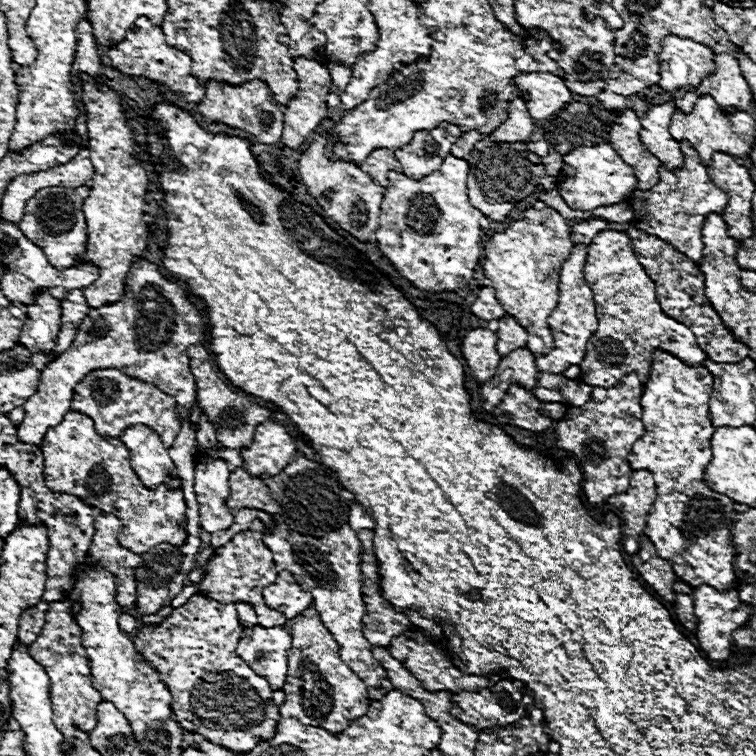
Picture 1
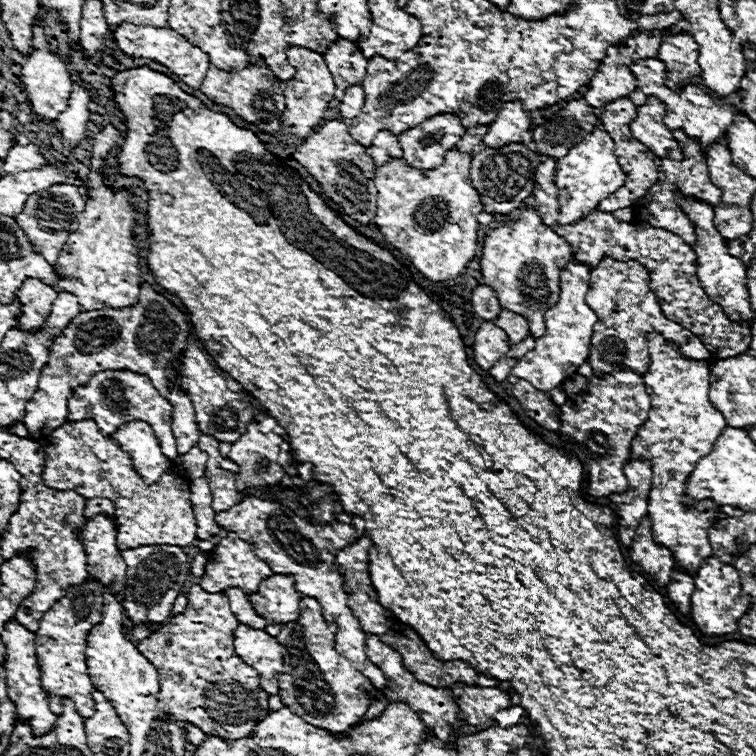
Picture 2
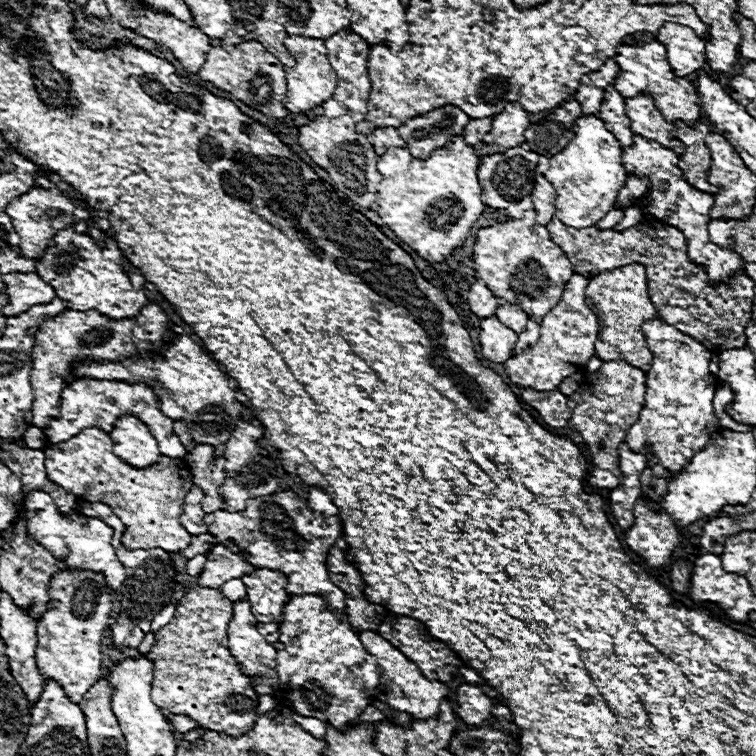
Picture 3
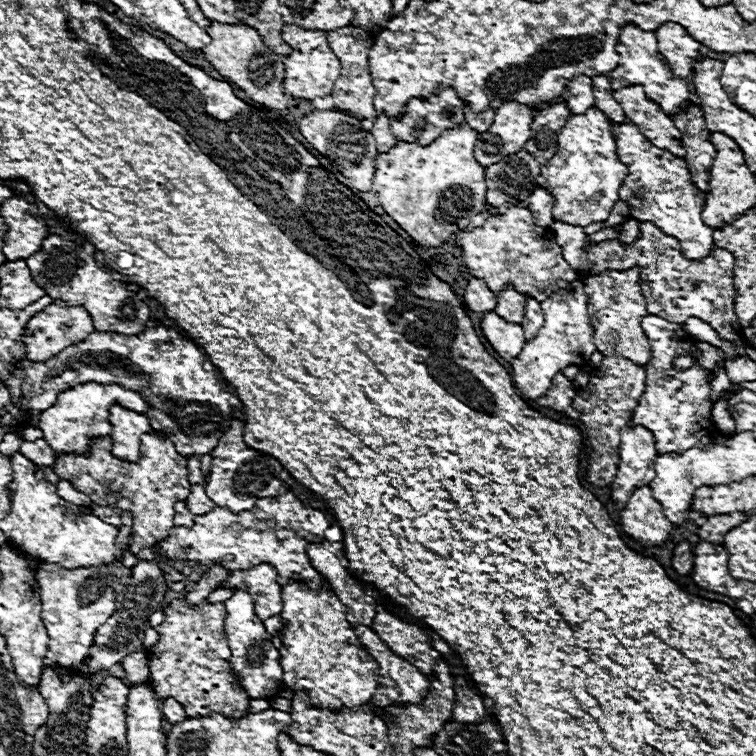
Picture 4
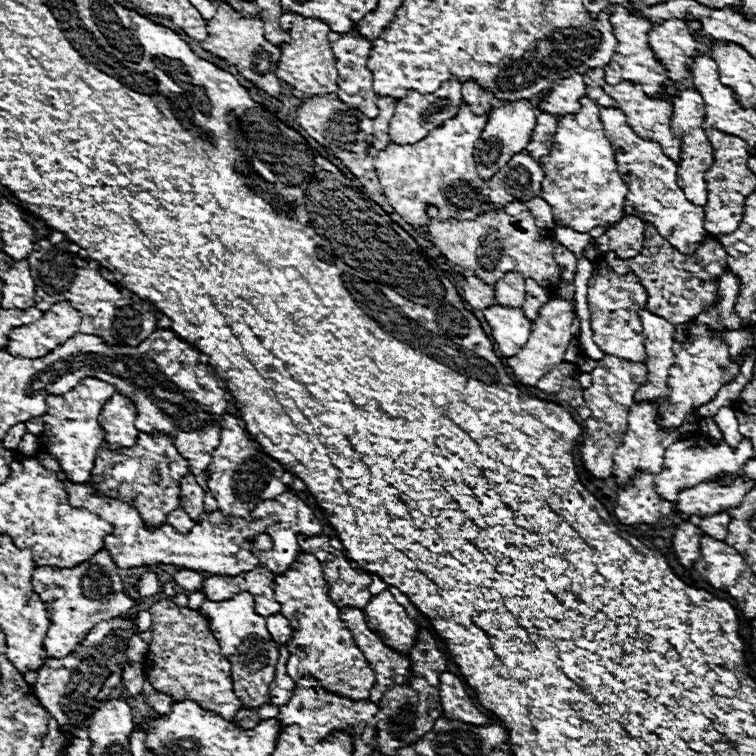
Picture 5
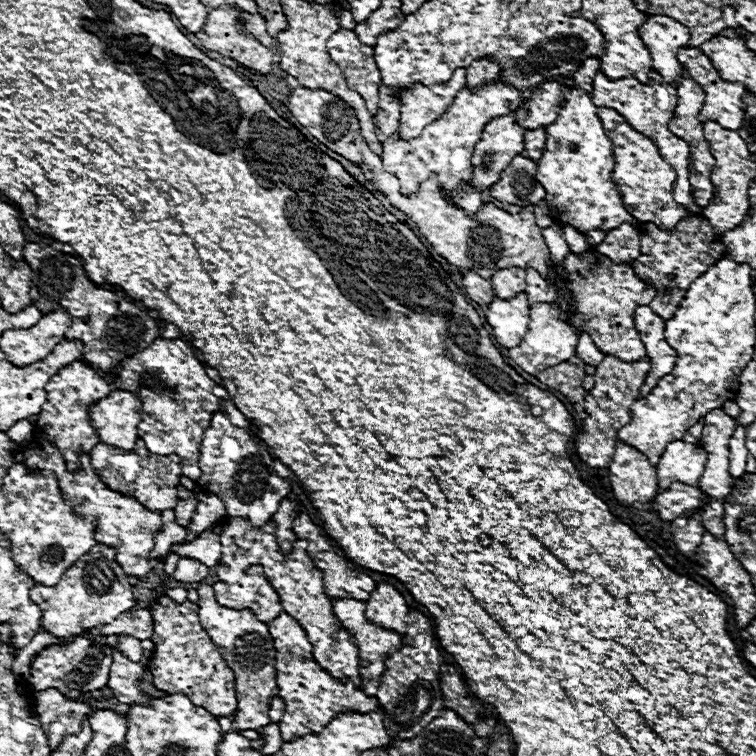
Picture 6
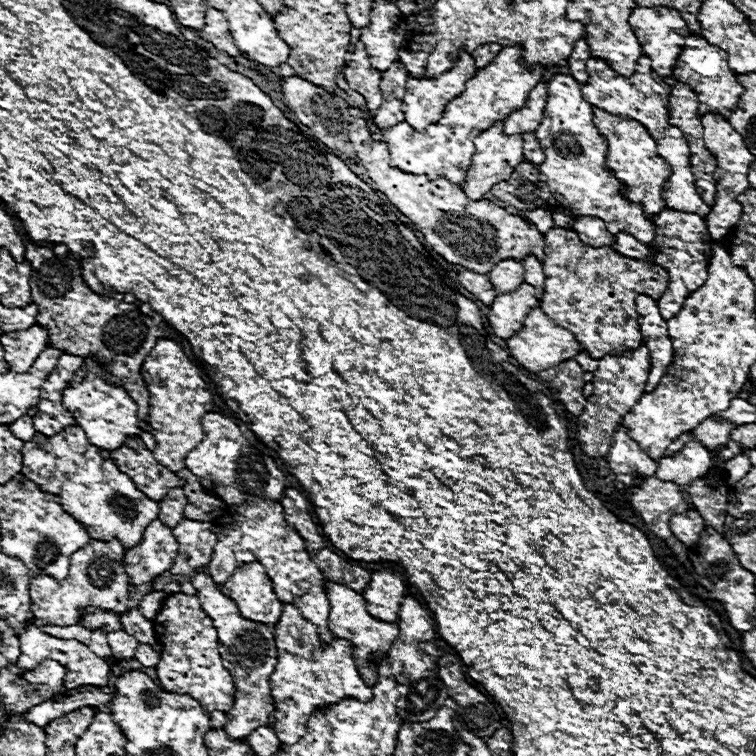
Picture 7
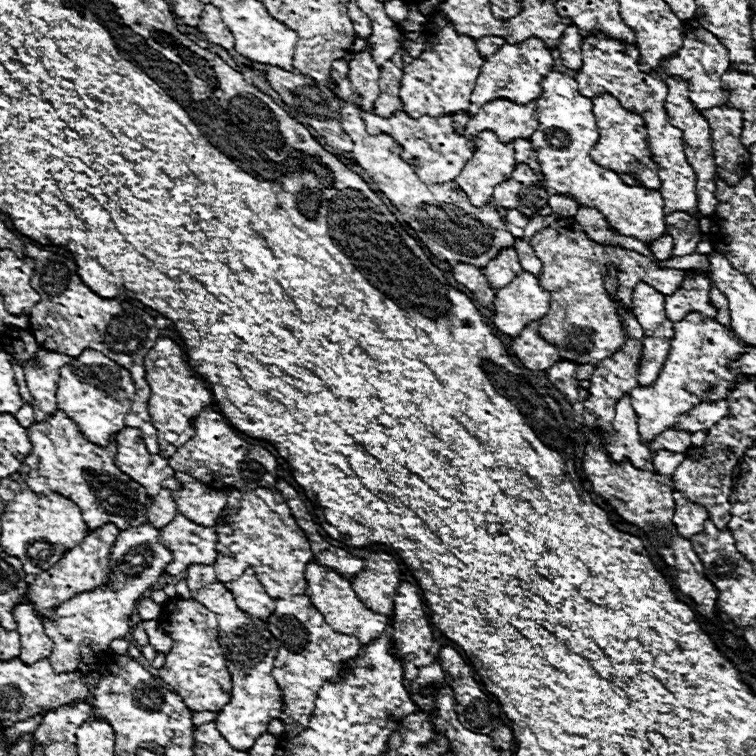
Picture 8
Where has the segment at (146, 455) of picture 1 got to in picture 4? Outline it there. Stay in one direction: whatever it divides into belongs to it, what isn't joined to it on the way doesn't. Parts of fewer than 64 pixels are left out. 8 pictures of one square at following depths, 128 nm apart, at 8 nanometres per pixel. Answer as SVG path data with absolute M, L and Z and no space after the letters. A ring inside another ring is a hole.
M116 404L110 408L108 420L112 422L112 454L116 454L116 458L136 462L140 456L140 436L150 430L148 418Z

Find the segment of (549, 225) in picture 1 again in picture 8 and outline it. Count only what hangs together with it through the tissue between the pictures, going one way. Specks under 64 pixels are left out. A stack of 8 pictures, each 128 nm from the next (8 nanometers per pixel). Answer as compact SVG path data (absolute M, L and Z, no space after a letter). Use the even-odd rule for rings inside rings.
M342 100L340 102L340 124L342 130L352 138L352 142L356 144L356 164L362 166L366 170L366 174L376 182L376 188L380 192L384 192L388 196L388 200L402 212L402 216L406 218L404 222L416 230L416 234L420 234L420 242L436 256L442 258L446 262L472 262L472 266L480 266L484 268L504 246L514 246L514 236L506 230L504 220L498 216L498 212L492 206L484 206L484 208L476 208L468 202L468 196L464 196L464 192L454 184L454 182L442 182L442 184L424 184L416 170L414 164L416 160L408 162L402 158L402 146L390 136L390 134L368 134L366 124L360 116L360 110L354 102Z

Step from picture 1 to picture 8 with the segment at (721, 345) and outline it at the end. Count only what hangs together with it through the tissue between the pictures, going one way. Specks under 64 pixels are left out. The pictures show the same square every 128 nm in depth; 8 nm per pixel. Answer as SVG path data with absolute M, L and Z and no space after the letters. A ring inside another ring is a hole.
M676 212L676 214L666 216L666 234L674 238L672 256L692 254L694 246L700 242L700 236L702 236L698 218L686 212ZM688 276L680 290L666 298L666 310L670 322L682 320L688 312L700 312L704 318L716 318L718 310L710 302L710 278Z

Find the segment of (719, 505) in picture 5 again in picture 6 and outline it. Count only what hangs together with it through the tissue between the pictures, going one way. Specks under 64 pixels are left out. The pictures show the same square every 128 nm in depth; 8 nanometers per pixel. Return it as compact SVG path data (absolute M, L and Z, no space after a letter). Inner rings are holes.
M674 482L668 490L656 492L650 510L654 510L660 520L672 520L680 514L694 514L702 506L704 498L708 496L696 486L680 486L680 482Z

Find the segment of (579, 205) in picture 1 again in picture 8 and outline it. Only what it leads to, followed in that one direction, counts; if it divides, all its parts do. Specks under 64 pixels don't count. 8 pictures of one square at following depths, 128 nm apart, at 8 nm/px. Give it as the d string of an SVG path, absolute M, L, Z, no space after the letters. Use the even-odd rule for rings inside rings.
M552 70L544 76L540 86L542 94L536 100L538 128L528 140L536 152L542 152L538 154L538 160L546 176L544 184L556 194L570 194L578 200L578 204L600 210L610 226L616 226L622 236L632 236L642 242L652 242L664 236L666 222L660 192L626 186L614 170L602 168L590 158L590 150L598 142L598 124L592 112L594 104L590 98L578 92L576 80L568 74Z

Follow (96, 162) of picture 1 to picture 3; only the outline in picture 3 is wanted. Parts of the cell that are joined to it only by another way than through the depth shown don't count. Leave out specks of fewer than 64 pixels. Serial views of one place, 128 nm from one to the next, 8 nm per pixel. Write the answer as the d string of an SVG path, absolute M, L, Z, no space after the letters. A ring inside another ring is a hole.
M72 228L60 232L64 234L64 240L48 246L44 256L36 260L36 274L40 274L40 278L44 278L44 282L54 288L56 296L72 310L96 310L112 320L136 318L148 302L142 290L132 288L128 276L118 264L102 258L102 250L90 236L76 234Z

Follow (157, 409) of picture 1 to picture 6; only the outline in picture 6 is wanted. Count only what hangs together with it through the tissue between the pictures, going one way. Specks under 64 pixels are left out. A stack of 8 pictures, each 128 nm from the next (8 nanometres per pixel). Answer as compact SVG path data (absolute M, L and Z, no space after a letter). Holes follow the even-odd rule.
M80 360L60 368L60 372L48 382L46 404L42 406L42 412L38 414L38 422L36 422L36 436L48 442L56 442L58 450L66 456L64 460L70 470L80 468L78 450L90 452L98 444L96 432L88 418L88 406L96 402L96 398L104 398L104 394L110 394L110 392L112 392L112 386L100 374L96 374L96 370L90 364Z

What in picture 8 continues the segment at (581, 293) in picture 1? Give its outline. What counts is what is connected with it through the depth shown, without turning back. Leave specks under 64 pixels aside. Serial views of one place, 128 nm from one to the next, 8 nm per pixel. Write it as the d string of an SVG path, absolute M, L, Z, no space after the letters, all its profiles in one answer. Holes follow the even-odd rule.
M532 322L532 326L526 326L522 334L512 340L514 354L528 370L546 370L560 360L556 348L538 336L538 326L540 322Z

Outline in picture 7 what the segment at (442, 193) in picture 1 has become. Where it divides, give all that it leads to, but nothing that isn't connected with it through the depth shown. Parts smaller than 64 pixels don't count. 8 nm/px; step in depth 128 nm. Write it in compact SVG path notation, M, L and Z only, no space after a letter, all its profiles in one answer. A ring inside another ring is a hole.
M522 46L502 48L500 54L492 60L492 64L484 66L484 70L476 72L476 78L466 82L466 90L456 102L450 102L442 114L442 118L424 132L414 130L408 122L398 122L390 128L378 128L374 122L368 124L370 132L382 134L390 146L392 166L400 166L400 170L408 170L410 174L426 174L430 180L446 178L462 186L464 174L474 156L474 138L484 132L488 126L504 120L512 110L518 110L528 100L528 94L534 86L538 86L544 78L544 66L536 64L528 70L522 62Z

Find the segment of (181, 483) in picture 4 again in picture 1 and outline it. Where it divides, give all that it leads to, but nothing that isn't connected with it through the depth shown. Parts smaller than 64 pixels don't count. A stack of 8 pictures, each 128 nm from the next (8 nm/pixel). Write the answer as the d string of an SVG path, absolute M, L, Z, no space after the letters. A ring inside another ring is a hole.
M68 412L64 416L64 422L60 422L60 426L54 426L52 430L48 430L48 434L44 436L44 442L40 442L40 450L44 454L44 480L46 486L50 490L60 490L66 494L76 494L78 498L84 498L84 502L88 502L88 506L92 506L92 502L96 502L96 508L100 508L102 512L110 512L116 514L122 520L122 532L118 536L120 546L142 554L144 550L150 550L156 544L172 544L172 546L182 546L188 538L186 532L186 502L184 502L184 494L178 488L168 488L168 486L158 486L156 490L148 490L140 478L134 474L134 470L130 468L130 454L128 448L118 440L118 438L104 438L100 434L96 434L94 430L94 422L80 414L80 412Z

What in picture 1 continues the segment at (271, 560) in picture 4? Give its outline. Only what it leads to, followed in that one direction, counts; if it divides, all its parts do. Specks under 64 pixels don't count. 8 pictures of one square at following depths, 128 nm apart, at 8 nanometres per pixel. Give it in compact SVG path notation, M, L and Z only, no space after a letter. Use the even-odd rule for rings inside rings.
M272 514L276 520L274 530L264 530L264 544L274 552L274 562L278 570L288 570L294 574L294 580L308 590L316 600L316 610L320 610L320 618L324 626L332 632L340 646L340 658L360 676L368 688L368 698L372 701L381 700L384 694L394 690L390 684L386 670L372 658L372 646L364 638L362 632L362 616L364 616L364 602L362 602L362 576L360 576L360 540L356 534L342 526L324 538L314 538L290 530L282 514Z

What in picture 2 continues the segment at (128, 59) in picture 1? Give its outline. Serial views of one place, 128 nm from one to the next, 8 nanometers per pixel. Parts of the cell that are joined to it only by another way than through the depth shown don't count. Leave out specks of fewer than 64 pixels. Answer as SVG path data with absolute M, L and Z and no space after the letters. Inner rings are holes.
M122 22L116 32L114 38L120 46L120 50L126 56L134 56L134 58L150 58L154 62L160 62L164 66L168 66L184 84L188 84L190 88L200 88L200 82L204 80L204 74L208 70L208 54L204 50L200 50L198 46L190 44L184 36L174 36L170 26L164 28L154 28L154 26L136 26L136 24L126 24Z

